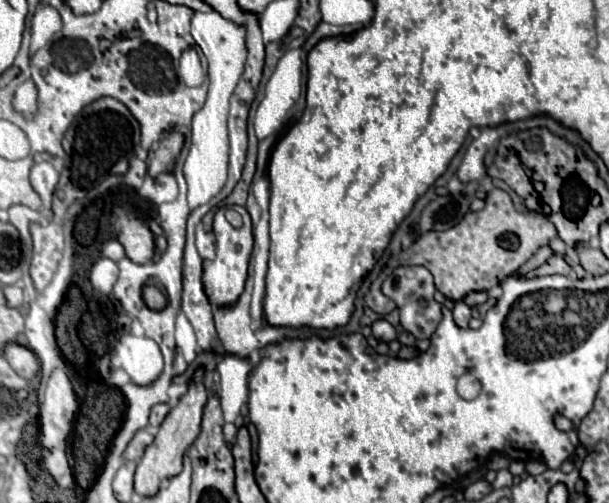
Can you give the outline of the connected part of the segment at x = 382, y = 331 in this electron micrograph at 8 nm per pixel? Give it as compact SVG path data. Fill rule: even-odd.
M377 320L377 322L373 322L373 336L379 340L379 342L391 342L391 340L395 340L395 328L387 322L387 320Z

